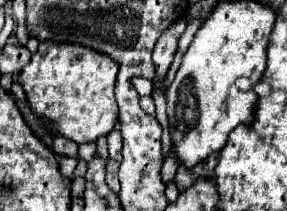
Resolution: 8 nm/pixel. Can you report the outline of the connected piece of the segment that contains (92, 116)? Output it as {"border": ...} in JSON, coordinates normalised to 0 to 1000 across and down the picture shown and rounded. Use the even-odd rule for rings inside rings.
{"border":[[[146,199],[105,303],[91,303],[63,351],[63,389],[91,436],[111,540],[160,569],[146,597],[174,645],[223,645],[265,682],[334,673],[348,645],[369,645],[411,569],[411,502],[397,474],[404,294],[390,294],[369,256],[293,237],[293,218],[195,218],[195,199]]]}

